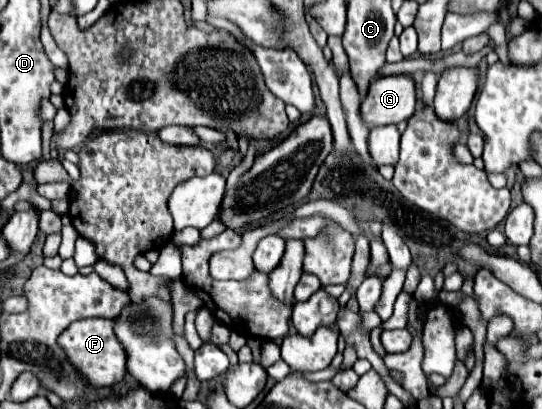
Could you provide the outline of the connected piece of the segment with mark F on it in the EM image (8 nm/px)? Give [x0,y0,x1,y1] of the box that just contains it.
[59,319,127,387]

